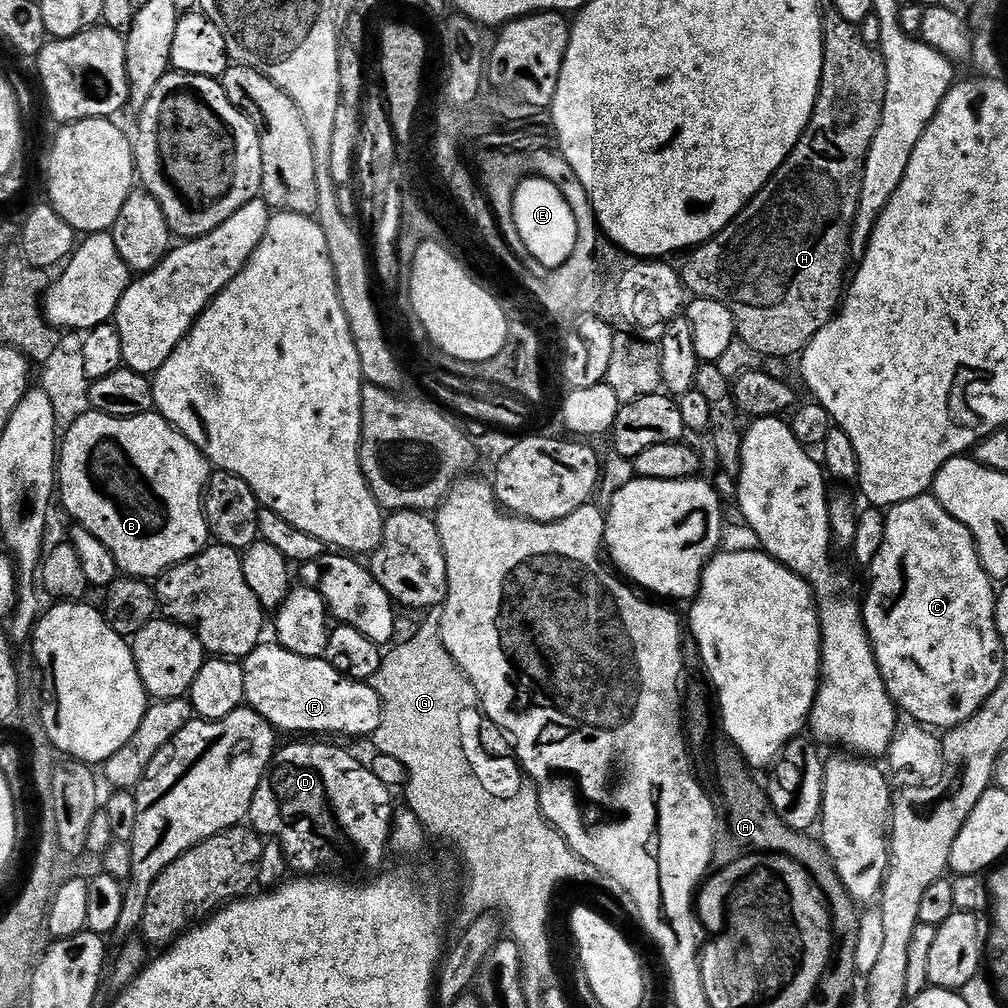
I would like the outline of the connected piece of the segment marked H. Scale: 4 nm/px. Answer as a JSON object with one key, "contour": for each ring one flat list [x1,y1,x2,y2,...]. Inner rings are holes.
{"contour":[[835,10,829,11,824,16,824,61,822,62,820,92,816,96,816,105,812,111,812,120,808,124,808,129,800,135,800,141,794,146,792,153,784,159,783,166,768,179,764,189,717,236,712,237,705,244,699,245,689,255,693,256,689,258,688,265,682,268,685,289,693,297,701,300,722,302,722,306,726,306,726,310,730,310,730,314,734,318,737,337,763,357,799,357,808,347,808,343,818,334,818,330,822,330,831,322,842,303,842,297,846,292,846,277,849,275,848,256,850,257,852,247,854,218,858,214,858,198,862,190,864,163,866,162,866,154,870,150,870,142,874,142,874,134,878,134,878,126,882,122,882,106,886,102,887,81,886,66,879,51,863,41,857,25,852,24,846,18,842,18]]}

